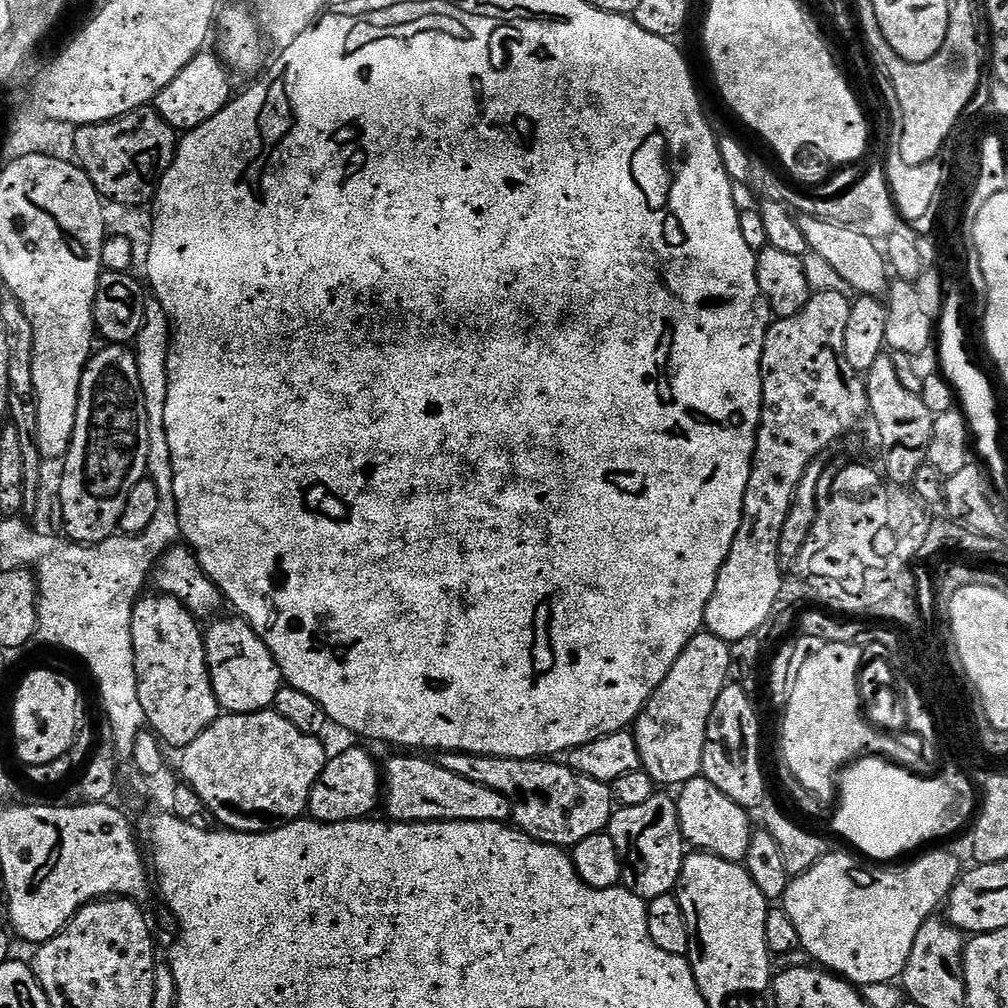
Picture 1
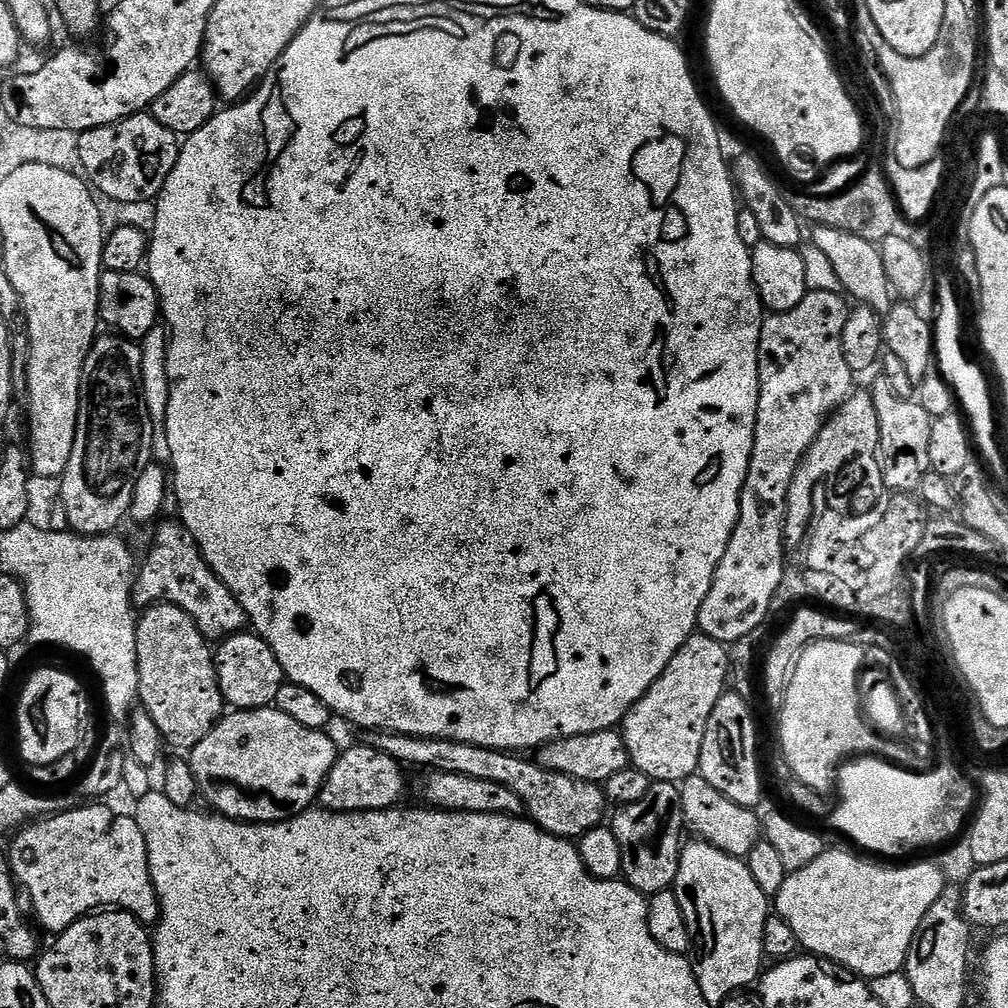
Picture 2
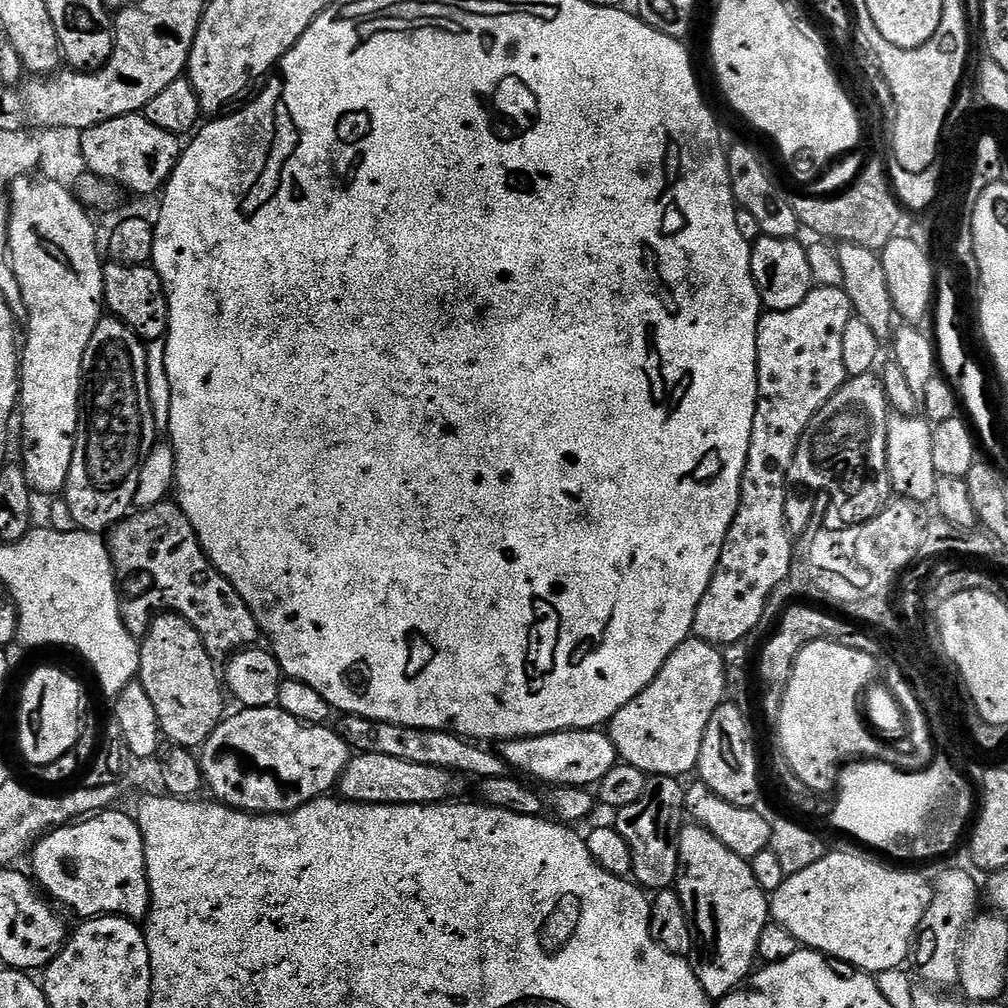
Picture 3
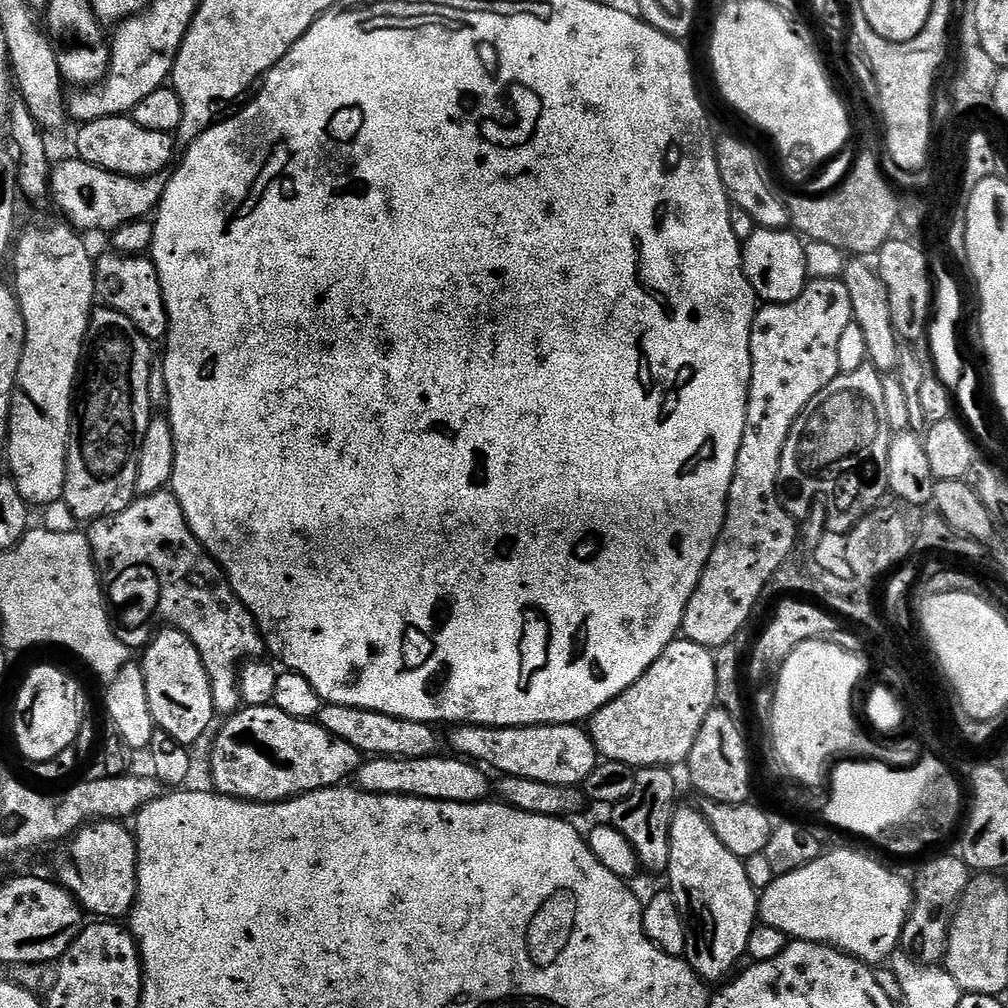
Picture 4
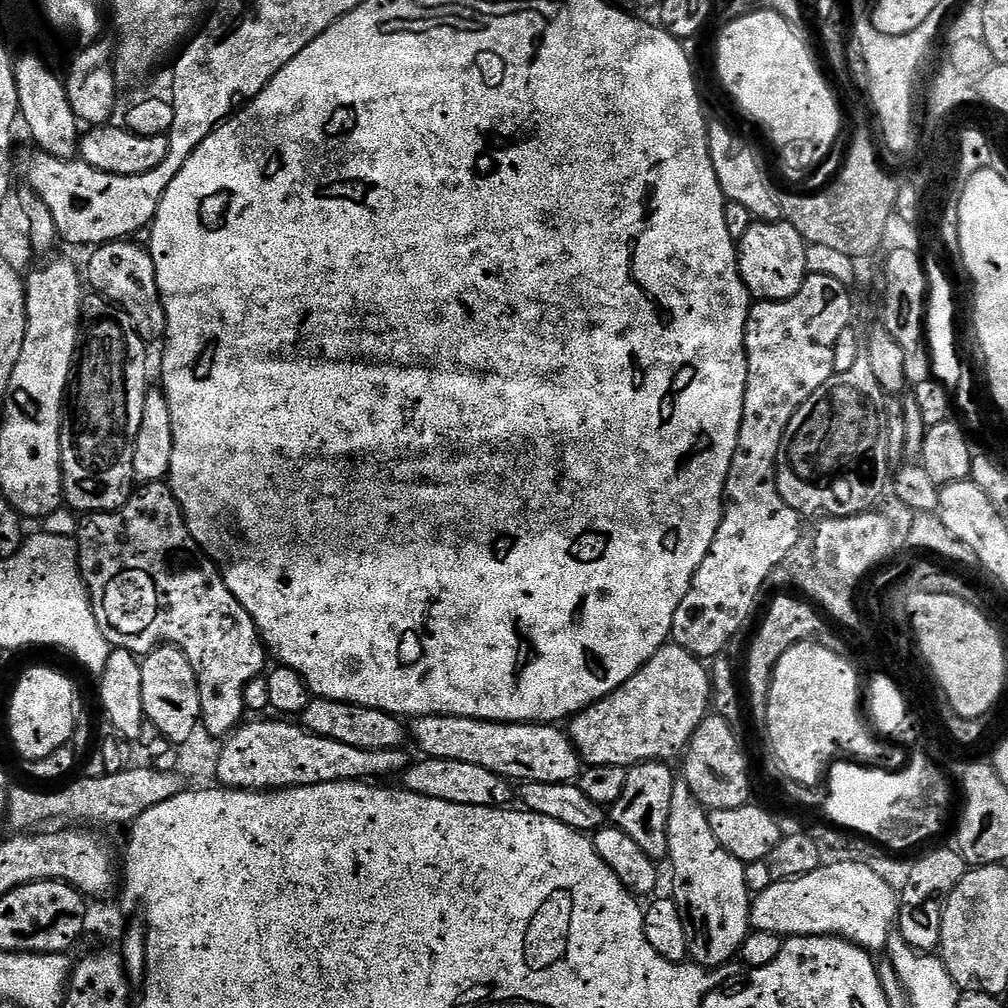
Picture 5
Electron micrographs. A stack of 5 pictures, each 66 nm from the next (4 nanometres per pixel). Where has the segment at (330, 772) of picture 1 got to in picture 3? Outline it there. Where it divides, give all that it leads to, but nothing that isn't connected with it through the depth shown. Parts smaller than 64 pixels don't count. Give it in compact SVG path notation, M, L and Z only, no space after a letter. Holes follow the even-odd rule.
M386 754L353 755L340 776L338 792L354 804L442 804L456 792L457 777L445 768L402 762Z

